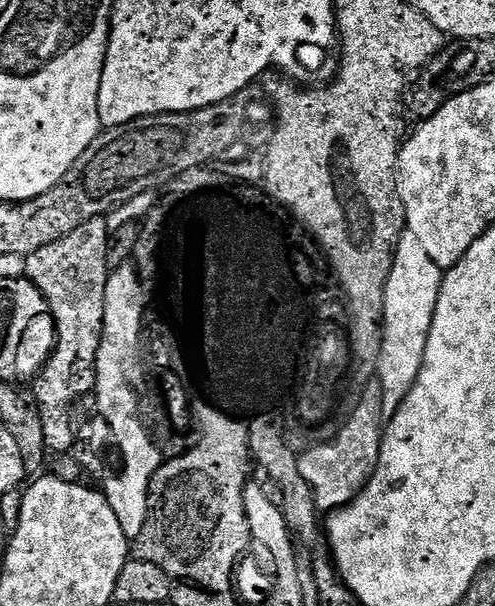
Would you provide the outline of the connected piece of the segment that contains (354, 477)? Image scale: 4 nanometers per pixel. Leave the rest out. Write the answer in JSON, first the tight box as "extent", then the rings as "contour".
{"extent":[297,380,385,510],"contour":[[[375,380],[368,381],[361,395],[360,403],[332,440],[306,447],[297,457],[299,474],[303,474],[303,478],[307,478],[313,487],[318,509],[336,510],[350,504],[373,475],[377,459],[381,457],[381,438],[385,426],[382,384]]]}

